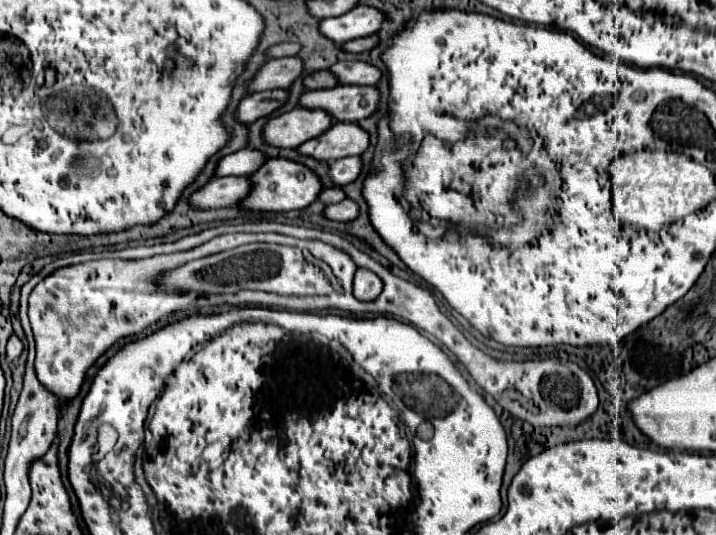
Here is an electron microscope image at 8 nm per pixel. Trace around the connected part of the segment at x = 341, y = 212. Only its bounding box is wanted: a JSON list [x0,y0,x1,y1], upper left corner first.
[324,198,360,222]

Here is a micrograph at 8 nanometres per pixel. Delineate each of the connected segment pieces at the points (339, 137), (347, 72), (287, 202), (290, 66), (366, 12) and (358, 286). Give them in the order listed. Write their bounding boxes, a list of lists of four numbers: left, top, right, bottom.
[[298,122,370,160],[330,60,382,86],[240,158,324,212],[250,56,304,92],[320,4,388,44],[354,268,384,300]]

